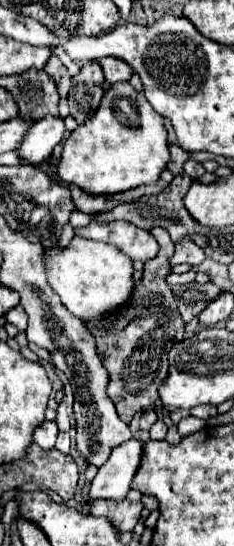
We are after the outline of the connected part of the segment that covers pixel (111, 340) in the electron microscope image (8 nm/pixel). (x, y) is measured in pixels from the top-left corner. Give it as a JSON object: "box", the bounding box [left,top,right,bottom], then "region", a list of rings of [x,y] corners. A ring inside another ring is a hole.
{"box":[86,227,184,423],"region":[[[154,227],[150,229],[150,233],[160,245],[158,255],[144,263],[142,279],[134,285],[132,299],[128,299],[128,303],[124,303],[124,307],[116,313],[112,329],[86,327],[94,335],[102,365],[110,375],[106,393],[124,423],[130,423],[134,413],[154,407],[154,403],[158,401],[158,385],[166,379],[168,373],[168,351],[174,341],[184,339],[184,323],[174,305],[174,295],[164,281],[170,273],[168,259],[170,253],[174,253],[174,243],[162,227]]]}

